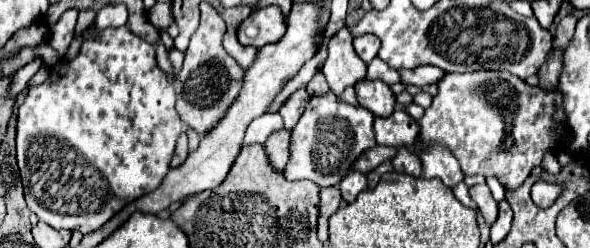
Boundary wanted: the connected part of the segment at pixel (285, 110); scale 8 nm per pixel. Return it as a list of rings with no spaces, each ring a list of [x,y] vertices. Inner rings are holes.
[[[301,87],[301,89],[299,89],[299,91],[295,91],[295,93],[287,99],[287,103],[279,109],[279,113],[281,113],[281,115],[283,115],[283,119],[285,119],[285,127],[293,129],[293,125],[299,121],[301,113],[305,111],[307,99],[309,99],[309,95],[307,95],[305,87]]]

